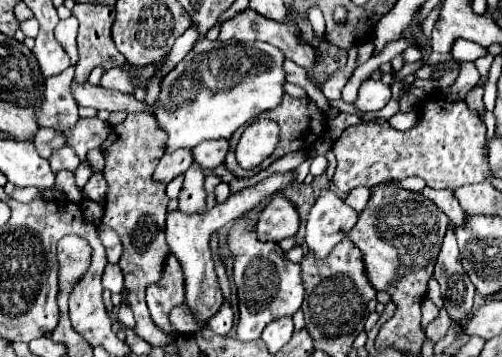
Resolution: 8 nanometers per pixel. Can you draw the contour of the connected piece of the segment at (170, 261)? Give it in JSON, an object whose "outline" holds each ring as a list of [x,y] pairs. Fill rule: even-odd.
{"outline":[[[167,255],[161,281],[147,285],[147,307],[151,311],[153,323],[167,335],[179,337],[179,333],[173,333],[173,327],[169,325],[169,313],[173,307],[181,305],[185,299],[185,283],[183,283],[183,271],[177,261],[177,257]]]}

